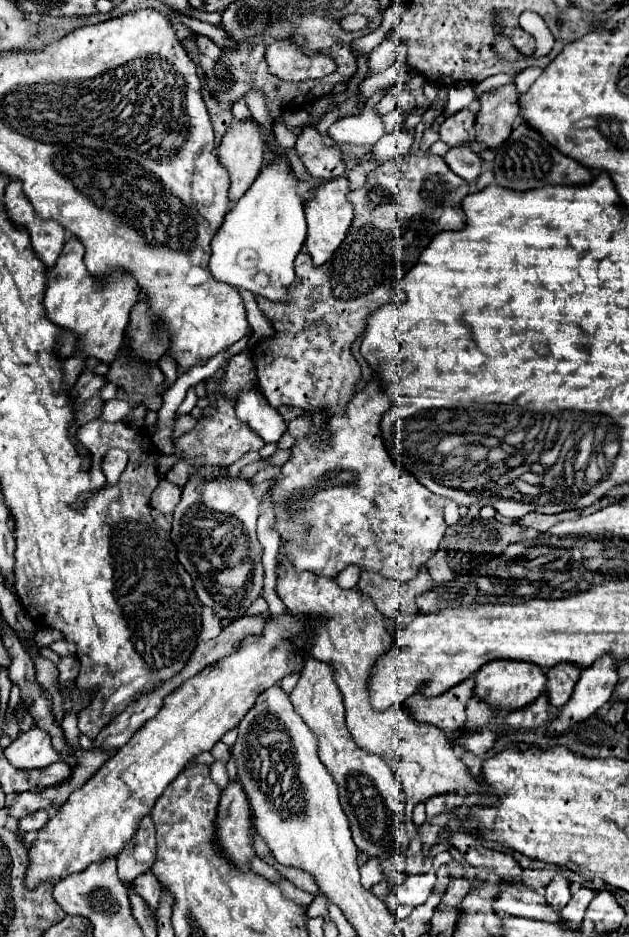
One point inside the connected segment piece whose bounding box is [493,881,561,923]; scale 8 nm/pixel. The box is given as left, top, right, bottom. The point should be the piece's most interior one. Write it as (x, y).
(524, 902)

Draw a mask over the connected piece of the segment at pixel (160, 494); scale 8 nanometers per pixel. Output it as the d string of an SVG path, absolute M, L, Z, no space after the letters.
M163 479L163 481L159 481L157 489L151 495L151 507L159 509L163 515L171 515L175 505L179 503L179 497L181 497L181 489Z

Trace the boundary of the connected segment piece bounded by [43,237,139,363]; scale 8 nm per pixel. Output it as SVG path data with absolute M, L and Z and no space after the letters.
M71 237L65 243L57 265L47 271L47 291L45 291L45 313L47 317L79 335L79 351L85 357L99 359L101 363L113 363L117 351L123 343L125 327L129 323L129 311L139 299L139 285L125 273L115 273L107 281L99 283L89 275L83 263L83 245L79 239Z

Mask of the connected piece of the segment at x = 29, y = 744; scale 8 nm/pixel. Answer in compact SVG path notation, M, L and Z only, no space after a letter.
M39 727L21 733L19 739L5 749L5 757L15 769L45 769L59 761L59 755L51 747L51 737Z

